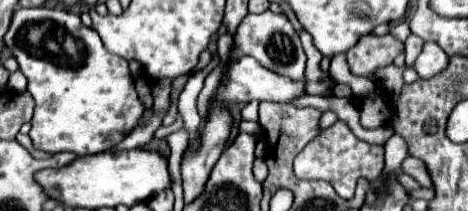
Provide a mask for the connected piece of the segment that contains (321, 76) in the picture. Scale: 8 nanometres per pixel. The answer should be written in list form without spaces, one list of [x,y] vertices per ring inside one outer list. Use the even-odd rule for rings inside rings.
[[[302,31],[300,33],[300,39],[302,39],[302,47],[304,47],[304,53],[308,57],[308,63],[306,63],[306,79],[308,79],[308,95],[326,95],[332,87],[332,81],[330,77],[320,69],[320,61],[322,61],[322,53],[312,45],[312,37]]]

